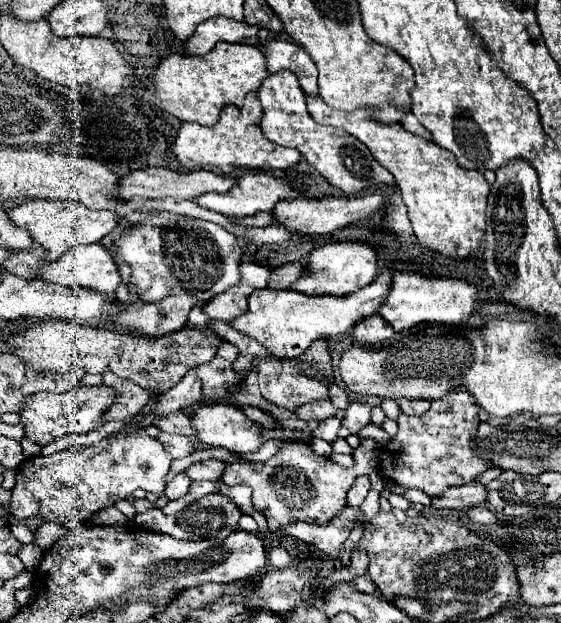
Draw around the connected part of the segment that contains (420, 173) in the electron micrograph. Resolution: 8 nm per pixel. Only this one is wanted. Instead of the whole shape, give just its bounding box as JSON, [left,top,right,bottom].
[305,94,489,258]

